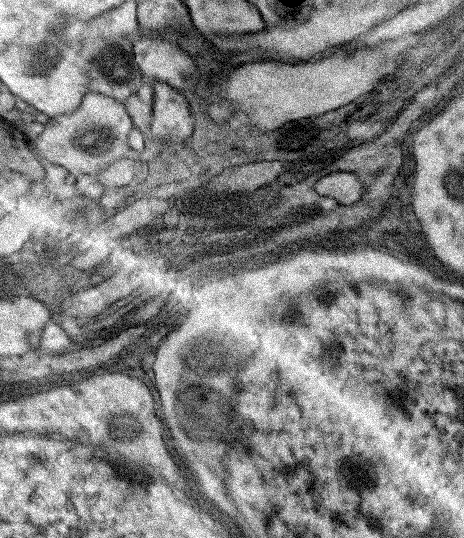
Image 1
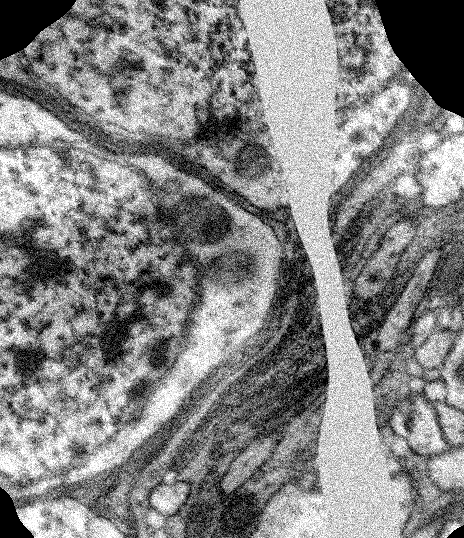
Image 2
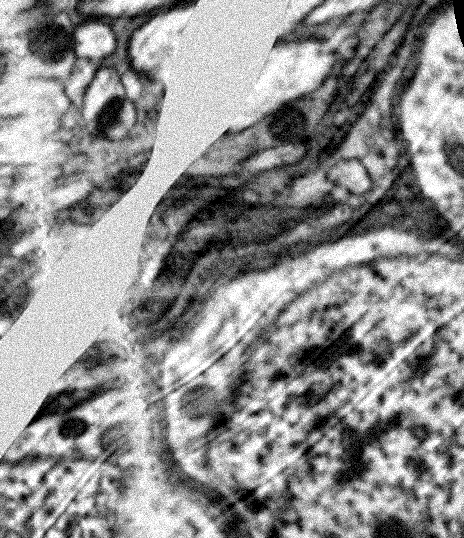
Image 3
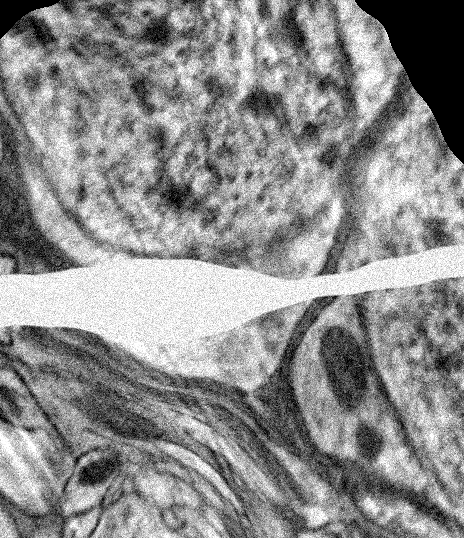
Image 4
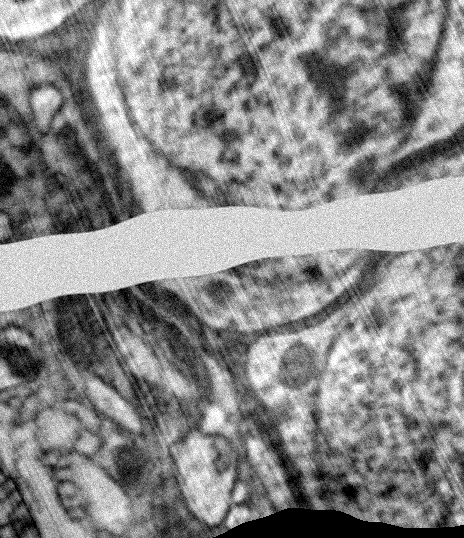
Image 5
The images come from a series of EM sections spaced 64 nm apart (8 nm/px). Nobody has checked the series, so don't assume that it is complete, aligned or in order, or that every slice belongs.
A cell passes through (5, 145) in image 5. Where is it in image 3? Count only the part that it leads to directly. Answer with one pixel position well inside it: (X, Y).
(285, 155)

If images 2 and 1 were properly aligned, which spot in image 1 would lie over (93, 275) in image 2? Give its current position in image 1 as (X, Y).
(325, 439)

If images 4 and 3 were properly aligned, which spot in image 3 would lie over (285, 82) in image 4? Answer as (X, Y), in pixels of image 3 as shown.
(350, 501)

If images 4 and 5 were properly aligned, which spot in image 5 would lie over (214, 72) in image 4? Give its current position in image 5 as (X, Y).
(283, 11)

